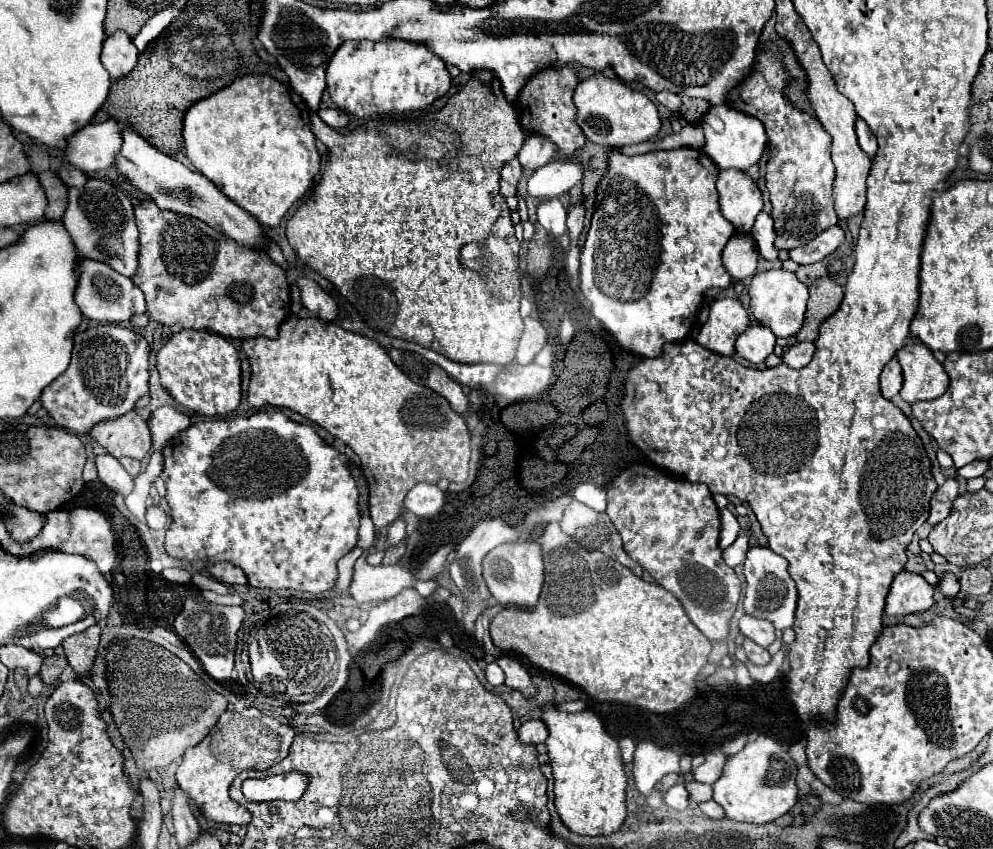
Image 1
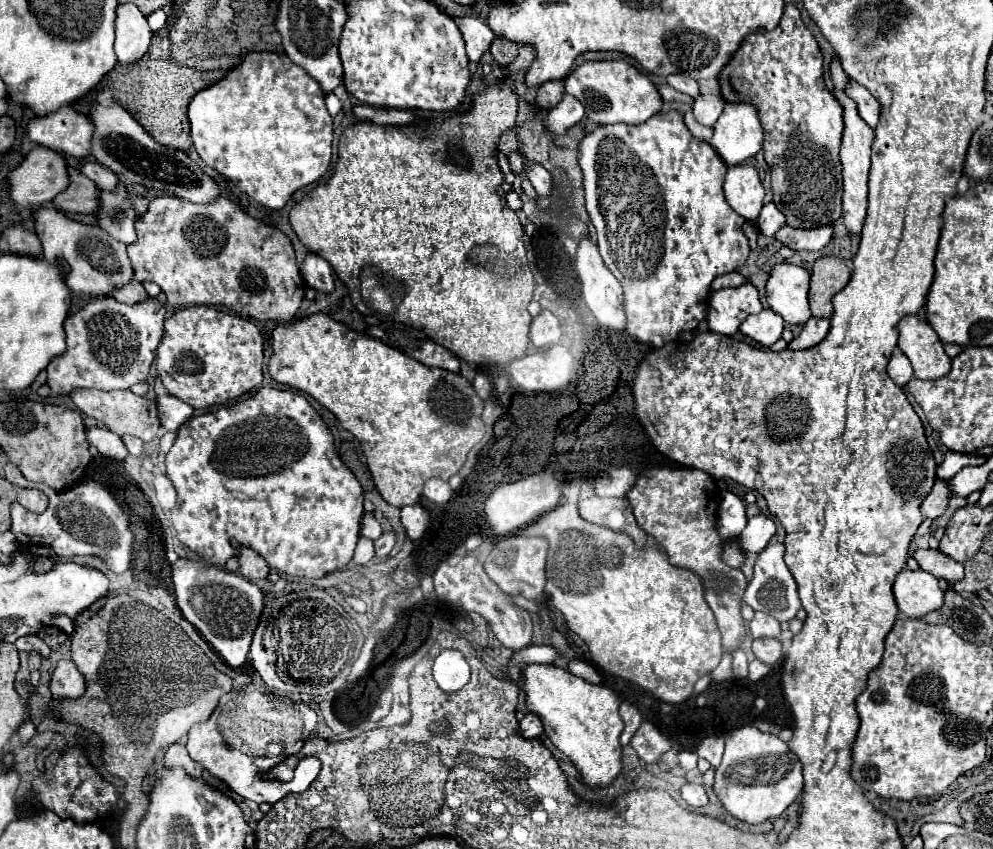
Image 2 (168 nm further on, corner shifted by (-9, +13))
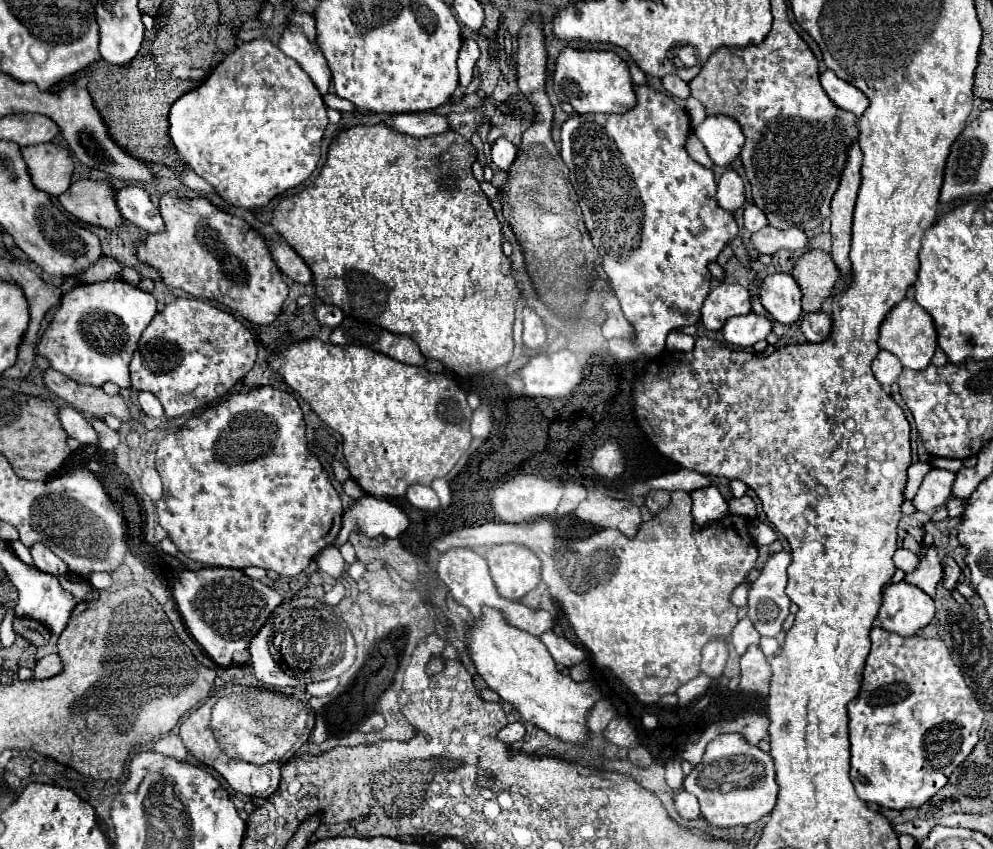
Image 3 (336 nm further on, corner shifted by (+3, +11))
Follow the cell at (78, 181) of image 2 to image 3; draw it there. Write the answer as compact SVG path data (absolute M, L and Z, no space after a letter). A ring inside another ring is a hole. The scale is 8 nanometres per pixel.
M80 179L72 183L70 189L58 197L58 201L76 219L114 231L124 223L124 217L116 207L114 191L116 187L112 185L112 179Z

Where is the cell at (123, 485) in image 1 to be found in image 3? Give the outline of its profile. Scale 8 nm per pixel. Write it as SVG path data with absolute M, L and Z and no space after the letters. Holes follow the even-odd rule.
M60 407L58 409L58 419L64 427L64 431L68 433L68 437L74 437L80 441L80 445L88 445L88 443L96 443L96 431L92 429L90 421L86 417L82 417L74 407Z

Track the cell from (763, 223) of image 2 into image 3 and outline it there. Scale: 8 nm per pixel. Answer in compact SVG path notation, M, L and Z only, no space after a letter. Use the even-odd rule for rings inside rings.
M746 205L746 209L744 209L744 227L750 233L756 233L756 231L760 231L766 225L768 225L766 215L756 205Z

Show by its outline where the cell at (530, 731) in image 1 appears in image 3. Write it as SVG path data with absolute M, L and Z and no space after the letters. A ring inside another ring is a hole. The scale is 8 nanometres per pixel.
M520 721L508 723L506 727L502 727L502 729L498 731L498 739L504 741L504 743L508 743L508 745L520 741L524 735L526 735L526 729L524 729L524 725L522 725Z

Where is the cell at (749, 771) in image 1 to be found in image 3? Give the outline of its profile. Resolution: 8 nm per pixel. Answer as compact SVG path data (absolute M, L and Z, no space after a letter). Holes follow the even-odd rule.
M718 735L708 743L702 761L684 779L684 791L698 797L700 815L712 827L730 829L736 825L756 823L776 805L778 785L774 779L772 757L752 745L748 745L748 751L738 751L738 747L740 745L732 735Z

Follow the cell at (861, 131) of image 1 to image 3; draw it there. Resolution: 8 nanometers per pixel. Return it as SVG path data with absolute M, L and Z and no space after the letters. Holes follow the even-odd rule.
M826 69L820 75L820 83L824 87L824 91L828 93L828 97L842 109L852 111L856 117L860 117L864 113L864 109L868 107L868 99L860 93L860 89L856 89L854 85L842 81L840 77L836 77L834 71Z

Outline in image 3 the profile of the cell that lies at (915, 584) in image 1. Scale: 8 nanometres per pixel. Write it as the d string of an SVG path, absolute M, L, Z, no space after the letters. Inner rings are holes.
M906 581L888 585L884 589L878 623L890 633L902 637L916 635L934 619L934 601L916 585Z

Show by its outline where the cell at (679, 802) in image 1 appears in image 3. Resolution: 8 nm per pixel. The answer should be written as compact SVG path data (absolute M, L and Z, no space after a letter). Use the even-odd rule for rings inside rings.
M678 791L674 795L674 805L680 817L684 819L698 819L700 817L700 807L698 807L698 799L686 791Z

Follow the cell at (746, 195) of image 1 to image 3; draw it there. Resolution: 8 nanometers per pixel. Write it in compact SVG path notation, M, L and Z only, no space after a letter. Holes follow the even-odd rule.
M728 169L720 177L716 199L718 199L718 205L730 213L734 213L744 205L744 183L736 171Z

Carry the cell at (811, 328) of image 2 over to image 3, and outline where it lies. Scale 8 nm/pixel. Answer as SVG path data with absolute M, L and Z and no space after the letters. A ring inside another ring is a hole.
M806 313L802 317L802 333L806 335L808 341L812 343L822 343L824 339L828 339L832 331L832 319L828 313Z

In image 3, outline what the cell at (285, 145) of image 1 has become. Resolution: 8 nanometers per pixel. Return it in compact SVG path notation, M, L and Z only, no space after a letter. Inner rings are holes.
M252 39L236 47L196 89L170 107L170 139L180 157L206 179L230 205L256 209L276 195L304 183L320 161L322 135L328 125L326 107L312 79L296 61L286 57L268 39Z

